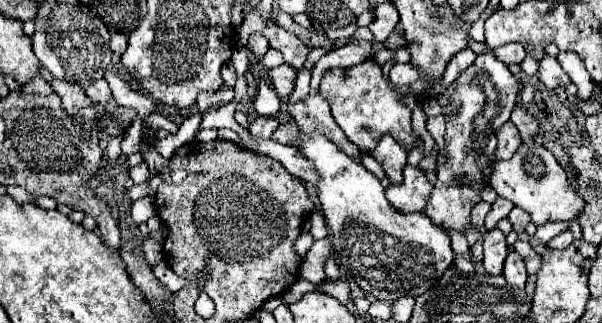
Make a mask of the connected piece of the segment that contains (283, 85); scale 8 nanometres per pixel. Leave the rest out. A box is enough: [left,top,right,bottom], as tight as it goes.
[268,65,296,99]

